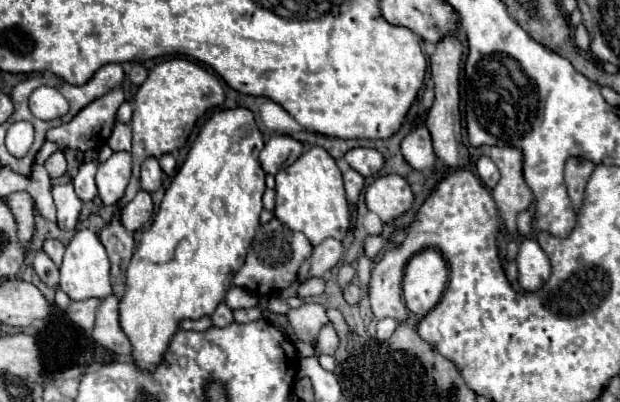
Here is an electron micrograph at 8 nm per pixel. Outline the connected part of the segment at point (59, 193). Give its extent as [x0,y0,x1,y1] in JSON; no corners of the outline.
[52,183,82,231]

